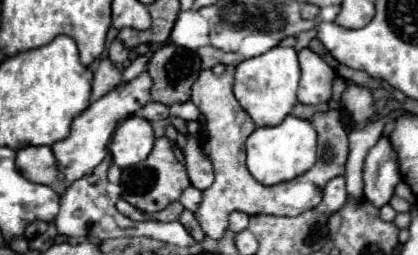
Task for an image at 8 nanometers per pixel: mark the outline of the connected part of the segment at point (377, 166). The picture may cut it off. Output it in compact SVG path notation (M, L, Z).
M381 136L379 142L369 150L363 166L365 182L365 200L377 208L389 204L395 186L401 182L397 168L395 150L387 136Z

